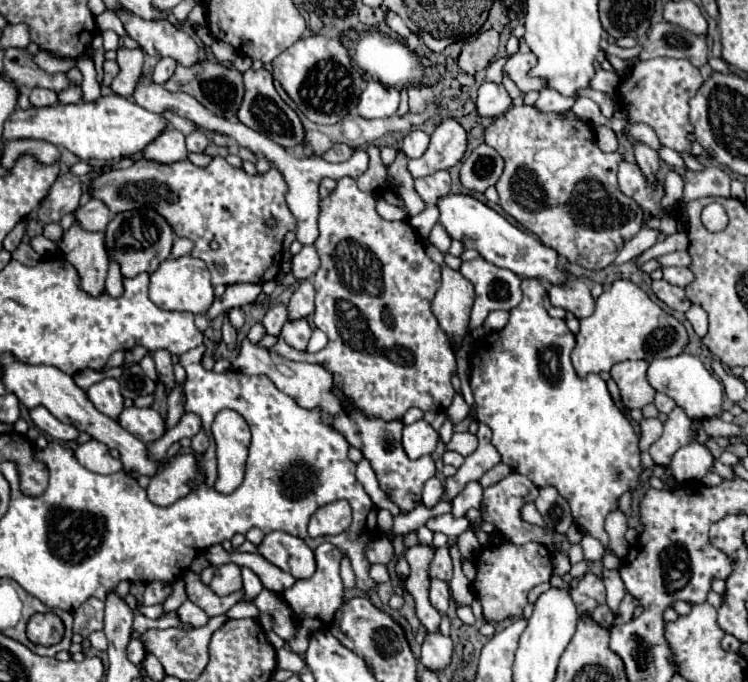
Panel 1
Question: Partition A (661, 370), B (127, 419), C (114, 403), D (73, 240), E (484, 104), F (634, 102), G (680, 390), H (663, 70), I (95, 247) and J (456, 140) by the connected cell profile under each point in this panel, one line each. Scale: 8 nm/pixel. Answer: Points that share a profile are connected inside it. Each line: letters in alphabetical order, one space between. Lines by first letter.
A G
B
C
D I
E
F H
J

